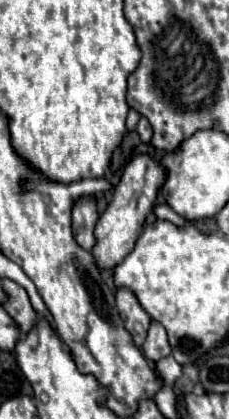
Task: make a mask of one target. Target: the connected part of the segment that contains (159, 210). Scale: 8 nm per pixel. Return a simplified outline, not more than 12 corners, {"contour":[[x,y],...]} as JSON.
{"contour":[[167,203],[155,205],[157,219],[171,221],[175,225],[187,225]]}

